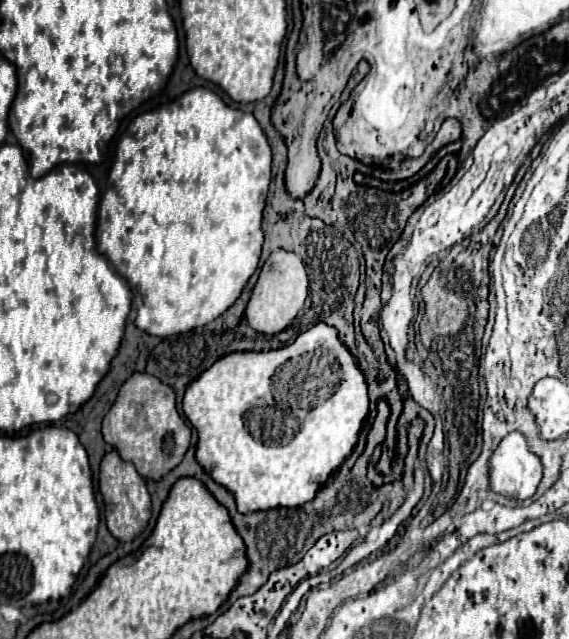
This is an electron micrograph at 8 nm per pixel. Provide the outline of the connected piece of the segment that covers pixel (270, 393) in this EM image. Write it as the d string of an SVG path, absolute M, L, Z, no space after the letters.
M316 323L308 331L300 333L298 339L292 345L286 345L276 351L234 351L224 357L220 357L212 367L202 371L198 379L194 379L184 395L182 409L188 417L188 421L194 425L198 433L198 443L196 443L196 459L208 471L208 475L226 487L238 505L240 513L252 513L252 511L266 511L274 507L300 507L300 503L308 503L314 499L318 493L320 485L340 467L340 463L352 453L360 427L364 423L364 417L368 415L368 387L364 381L362 371L358 369L352 353L346 349L346 345L338 339L338 331L326 323Z

